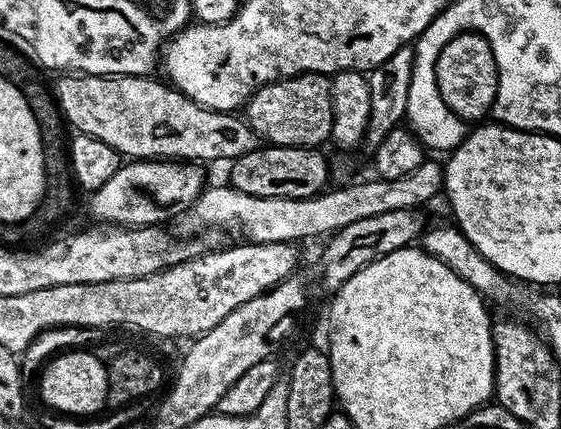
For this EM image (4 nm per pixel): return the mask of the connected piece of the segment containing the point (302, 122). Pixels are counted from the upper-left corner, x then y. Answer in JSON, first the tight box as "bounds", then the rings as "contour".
{"bounds":[245,71,333,148],"contour":[[[306,71],[303,75],[290,75],[288,79],[278,79],[257,89],[245,104],[245,118],[264,144],[273,147],[314,147],[322,148],[323,142],[331,139],[333,129],[333,97],[328,76],[316,71]]]}

